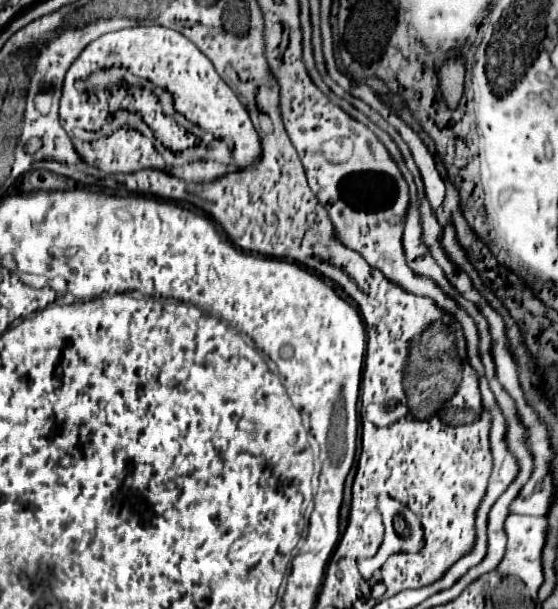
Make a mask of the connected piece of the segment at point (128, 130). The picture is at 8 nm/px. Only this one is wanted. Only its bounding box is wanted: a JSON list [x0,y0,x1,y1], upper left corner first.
[75,125,165,173]

